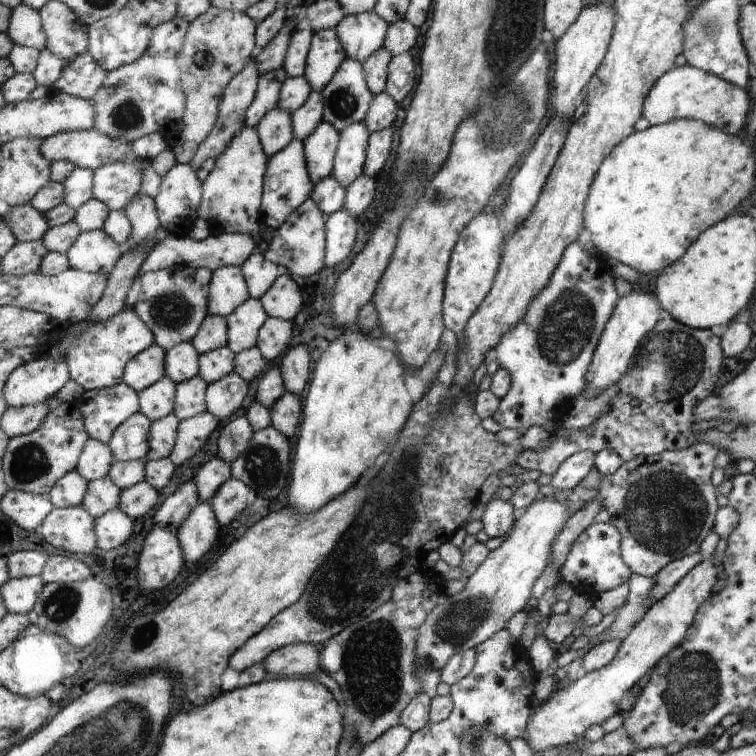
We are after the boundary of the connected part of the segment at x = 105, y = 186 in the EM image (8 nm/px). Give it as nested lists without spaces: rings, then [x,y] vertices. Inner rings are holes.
[[[143,160],[108,163],[95,171],[95,197],[108,204],[111,211],[125,210],[143,190]]]

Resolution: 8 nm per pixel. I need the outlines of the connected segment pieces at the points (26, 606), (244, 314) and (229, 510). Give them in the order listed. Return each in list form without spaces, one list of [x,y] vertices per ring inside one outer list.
[[[42,576],[13,577],[3,587],[2,595],[10,613],[30,615],[36,609],[45,589],[47,589],[47,583]]]
[[[260,299],[243,302],[227,317],[228,346],[235,354],[256,347],[260,327],[268,320],[268,314]]]
[[[231,477],[211,498],[211,507],[218,524],[230,524],[244,508],[248,500],[248,486],[242,481]]]

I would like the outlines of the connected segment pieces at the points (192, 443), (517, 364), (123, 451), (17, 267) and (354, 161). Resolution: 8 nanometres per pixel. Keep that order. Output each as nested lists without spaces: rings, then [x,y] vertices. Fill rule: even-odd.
[[[207,410],[195,417],[179,421],[179,434],[174,448],[170,453],[170,460],[176,466],[190,460],[208,440],[208,436],[216,430],[219,420]]]
[[[578,242],[564,250],[554,270],[552,284],[540,292],[539,297],[531,303],[523,321],[508,330],[499,345],[493,349],[500,368],[504,368],[511,378],[510,391],[499,400],[499,408],[491,417],[499,423],[501,429],[516,428],[526,433],[531,426],[545,428],[553,419],[560,423],[568,417],[572,402],[586,388],[586,372],[598,342],[611,322],[620,298],[624,298],[624,294],[616,290],[616,279],[616,266],[612,266],[612,262],[607,262],[601,256],[592,256],[592,250],[586,252]]]
[[[142,411],[120,426],[110,444],[118,460],[146,460],[151,449],[152,427],[153,420]]]
[[[44,240],[19,241],[19,244],[2,259],[3,272],[20,277],[40,272],[48,253]]]
[[[356,122],[341,133],[331,177],[346,188],[353,185],[366,169],[370,137],[371,132],[364,122]]]

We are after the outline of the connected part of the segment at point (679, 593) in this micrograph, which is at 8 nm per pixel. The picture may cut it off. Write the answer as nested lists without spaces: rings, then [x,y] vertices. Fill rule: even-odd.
[[[716,552],[690,570],[664,598],[651,605],[644,618],[620,640],[619,653],[603,670],[581,674],[574,684],[557,690],[552,700],[536,708],[536,714],[522,737],[530,750],[539,753],[545,749],[555,749],[556,746],[571,745],[581,740],[588,728],[594,724],[604,724],[618,712],[618,702],[624,698],[624,694],[658,660],[662,660],[662,656],[670,654],[687,637],[700,608],[710,598],[712,584],[716,582],[712,558],[716,558]]]

